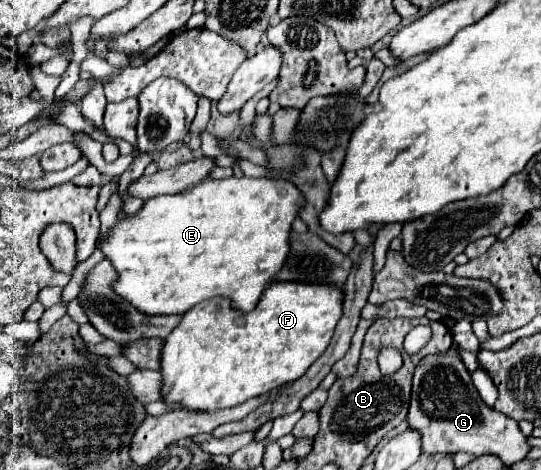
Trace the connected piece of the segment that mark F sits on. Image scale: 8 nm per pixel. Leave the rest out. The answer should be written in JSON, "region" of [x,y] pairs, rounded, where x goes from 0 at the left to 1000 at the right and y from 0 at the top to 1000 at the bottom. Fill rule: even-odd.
{"region":[[[505,598],[479,636],[479,649],[449,666],[427,653],[427,636],[394,632],[353,653],[335,687],[316,704],[301,734],[298,794],[301,794],[301,853],[335,857],[342,870],[397,874],[442,862],[464,845],[486,840],[508,823],[523,823],[553,806],[582,764],[590,764],[612,717],[616,700],[634,674],[638,619],[612,602],[564,602],[564,598]]]}

